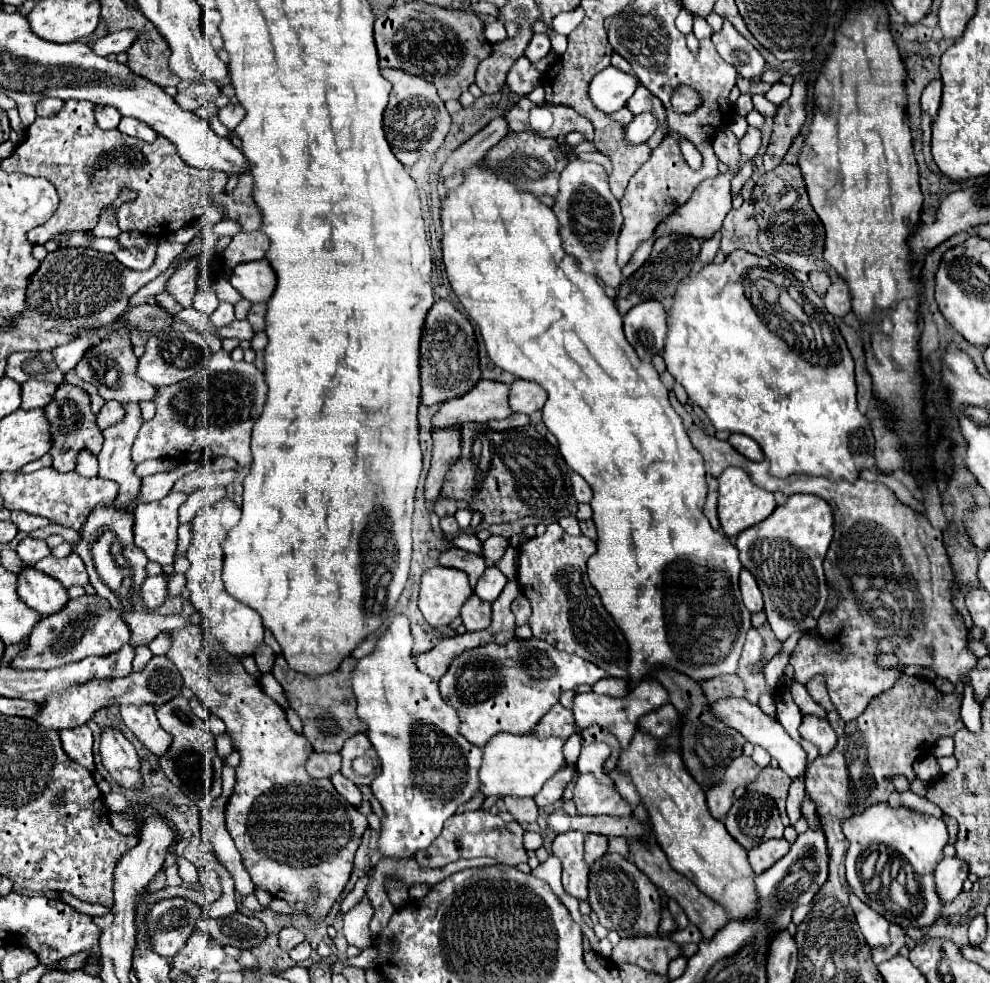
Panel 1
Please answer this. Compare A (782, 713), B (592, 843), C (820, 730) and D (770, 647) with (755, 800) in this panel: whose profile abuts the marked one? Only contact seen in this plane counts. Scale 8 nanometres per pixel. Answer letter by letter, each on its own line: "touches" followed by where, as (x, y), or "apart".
A: apart
B: apart
C: apart
D: apart

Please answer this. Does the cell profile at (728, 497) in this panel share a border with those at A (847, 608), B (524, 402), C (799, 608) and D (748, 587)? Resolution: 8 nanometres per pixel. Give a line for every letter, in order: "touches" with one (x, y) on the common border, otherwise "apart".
A: touches (748, 476)
B: apart
C: touches (759, 522)
D: apart

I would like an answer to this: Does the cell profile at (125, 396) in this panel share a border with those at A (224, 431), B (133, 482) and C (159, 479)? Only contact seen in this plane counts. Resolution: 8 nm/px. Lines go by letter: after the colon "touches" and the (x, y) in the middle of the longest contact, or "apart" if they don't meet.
A: touches (156, 394)
B: touches (131, 403)
C: apart

